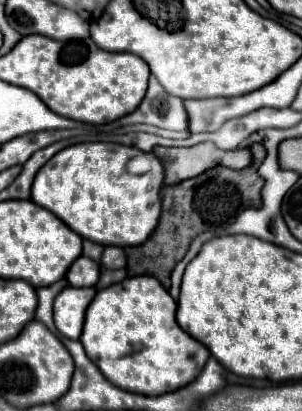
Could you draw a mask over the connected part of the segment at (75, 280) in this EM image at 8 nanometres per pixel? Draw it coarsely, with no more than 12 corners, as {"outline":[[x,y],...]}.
{"outline":[[79,257],[67,271],[69,285],[91,287],[101,265]]}

